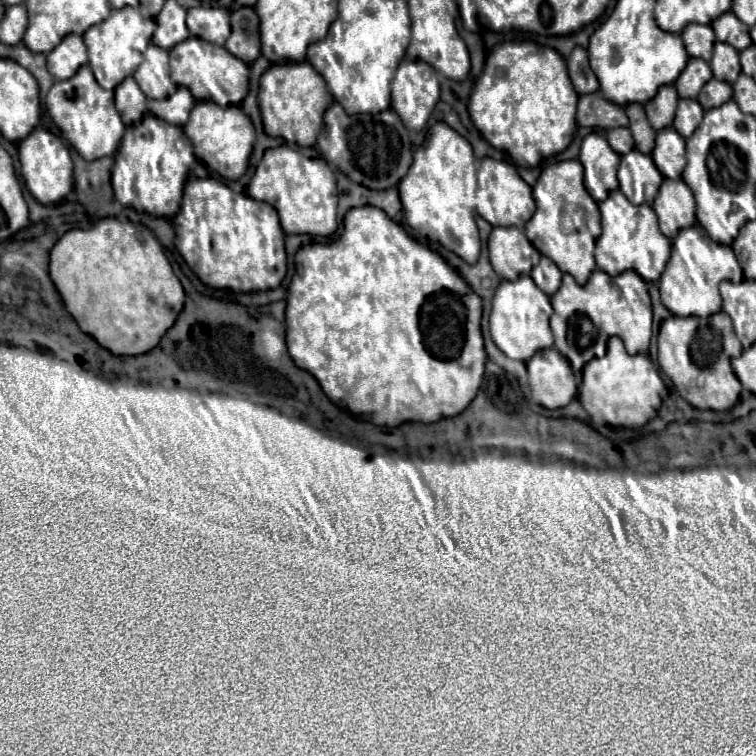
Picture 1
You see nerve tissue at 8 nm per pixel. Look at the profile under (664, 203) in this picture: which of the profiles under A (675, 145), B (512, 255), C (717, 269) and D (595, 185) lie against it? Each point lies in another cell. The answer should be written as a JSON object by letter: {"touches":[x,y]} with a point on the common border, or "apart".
{"A":{"touches":[672,178]},"B":"apart","C":{"touches":[683,229]},"D":"apart"}

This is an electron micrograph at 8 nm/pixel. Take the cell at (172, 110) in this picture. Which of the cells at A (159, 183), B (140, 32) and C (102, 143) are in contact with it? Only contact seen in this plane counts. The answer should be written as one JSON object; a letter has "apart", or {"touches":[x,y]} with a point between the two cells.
{"A":{"touches":[165,120]},"B":"apart","C":"apart"}

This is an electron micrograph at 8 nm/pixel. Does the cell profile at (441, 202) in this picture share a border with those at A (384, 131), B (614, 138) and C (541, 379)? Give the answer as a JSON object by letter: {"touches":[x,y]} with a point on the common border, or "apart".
{"A":{"touches":[408,167]},"B":"apart","C":"apart"}

